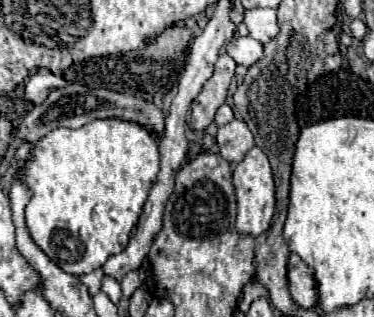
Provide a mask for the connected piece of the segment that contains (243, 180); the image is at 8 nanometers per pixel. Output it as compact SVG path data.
M253 146L243 158L243 162L235 166L233 186L237 192L237 224L235 224L237 232L251 234L251 236L259 236L267 232L273 210L275 210L275 186L273 186L273 174L271 174L269 160L259 146Z

